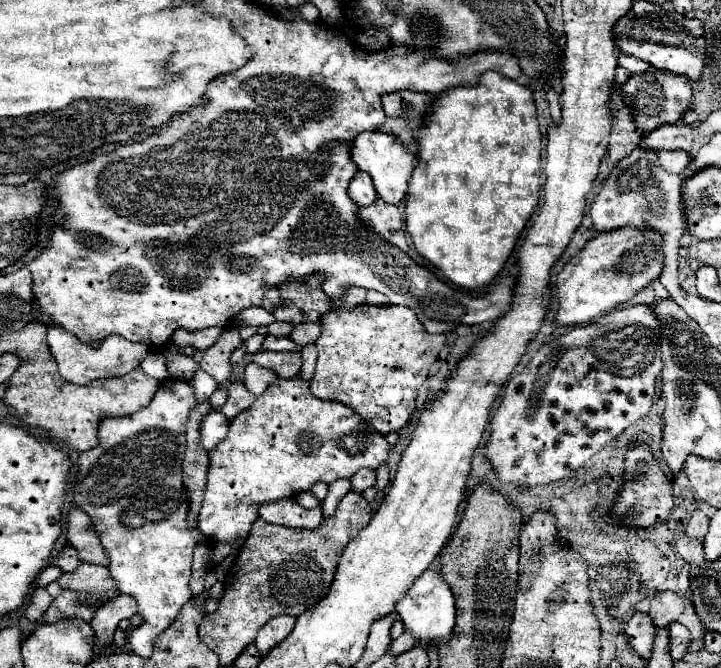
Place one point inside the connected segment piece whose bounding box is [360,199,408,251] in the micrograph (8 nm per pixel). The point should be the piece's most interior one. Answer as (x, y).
(385, 219)

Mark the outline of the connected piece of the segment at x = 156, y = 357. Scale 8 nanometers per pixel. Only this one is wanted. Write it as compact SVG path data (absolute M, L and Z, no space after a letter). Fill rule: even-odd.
M148 353L148 355L144 357L144 361L140 363L140 369L142 369L146 375L154 377L156 381L164 381L164 379L170 377L170 375L168 375L168 367L166 367L166 359L164 359L162 353Z

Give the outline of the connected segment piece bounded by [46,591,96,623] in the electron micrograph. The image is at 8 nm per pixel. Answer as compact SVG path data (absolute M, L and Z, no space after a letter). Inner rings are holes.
M62 591L62 595L58 599L54 599L50 609L46 611L46 621L56 623L60 619L70 619L70 617L80 617L84 621L90 621L94 611L96 611L96 607L76 603L76 593Z

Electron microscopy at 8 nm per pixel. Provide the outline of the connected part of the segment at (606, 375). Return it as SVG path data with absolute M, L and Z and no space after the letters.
M634 305L634 307L626 307L626 309L614 309L608 315L600 317L594 323L588 325L580 325L556 339L550 339L548 343L544 343L538 353L532 357L532 361L518 373L512 375L512 379L508 381L506 389L504 389L504 397L500 407L496 409L494 417L492 417L492 435L484 447L484 453L488 457L488 461L494 465L496 469L496 477L506 485L506 483L518 483L524 487L538 487L538 485L548 485L554 481L560 481L564 477L568 477L574 469L582 467L590 457L594 457L602 447L606 447L612 439L616 439L628 425L632 425L634 421L638 421L640 417L644 417L650 407L652 407L652 397L656 391L656 377L662 371L662 351L660 351L660 321L656 317L656 313L652 311L650 305Z

